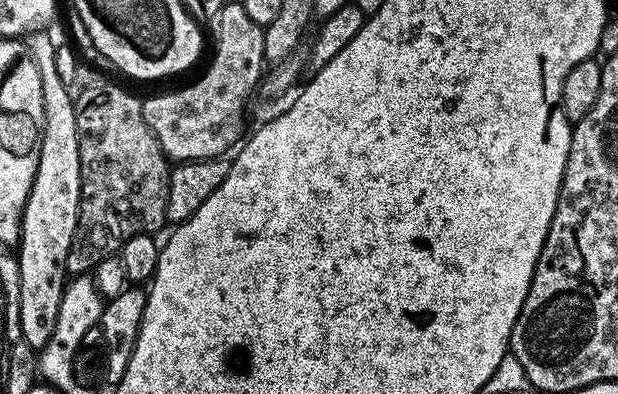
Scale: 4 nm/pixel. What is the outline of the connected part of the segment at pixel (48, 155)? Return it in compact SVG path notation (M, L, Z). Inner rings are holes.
M40 60L38 62L39 70L41 71L41 79L43 80L43 120L41 122L41 136L39 139L39 162L37 163L37 175L33 179L33 187L31 193L27 197L27 202L23 208L23 228L19 235L19 244L17 246L17 260L19 262L19 318L21 319L21 331L23 338L31 346L32 350L42 350L46 345L47 340L53 335L55 324L59 318L59 308L63 302L63 290L65 282L69 277L67 267L67 256L71 250L71 246L75 244L75 228L79 226L79 192L81 191L81 159L79 158L79 136L77 135L77 119L75 118L75 102L73 93L67 90L67 85L63 82L63 77L59 74L60 66L54 60Z

